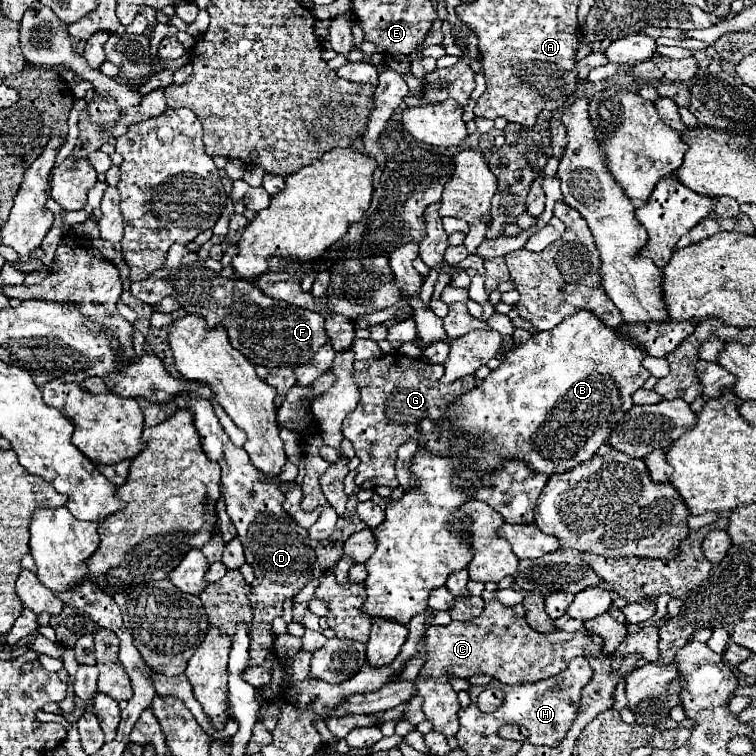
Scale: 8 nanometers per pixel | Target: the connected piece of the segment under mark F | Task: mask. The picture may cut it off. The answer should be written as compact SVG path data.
M175 243L163 261L163 267L147 279L131 283L131 293L147 305L157 305L163 297L173 297L187 313L201 315L207 327L225 327L231 345L241 351L253 365L299 367L309 363L319 347L329 343L325 333L325 317L317 311L291 307L283 301L263 295L251 281L227 279L205 265L187 245Z

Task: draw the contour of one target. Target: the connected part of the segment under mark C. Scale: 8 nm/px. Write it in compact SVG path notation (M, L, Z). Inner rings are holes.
M484 590L481 597L485 601L483 615L469 623L451 621L445 627L431 625L425 635L427 645L427 663L419 673L417 691L425 699L423 711L433 729L445 737L453 737L459 729L457 713L461 709L457 693L453 691L447 673L467 679L471 675L491 675L507 685L517 685L523 681L541 681L551 675L559 675L567 661L577 655L601 655L603 639L597 633L589 631L555 631L555 633L537 633L531 631L525 617L517 617L511 607L505 607L495 592Z

